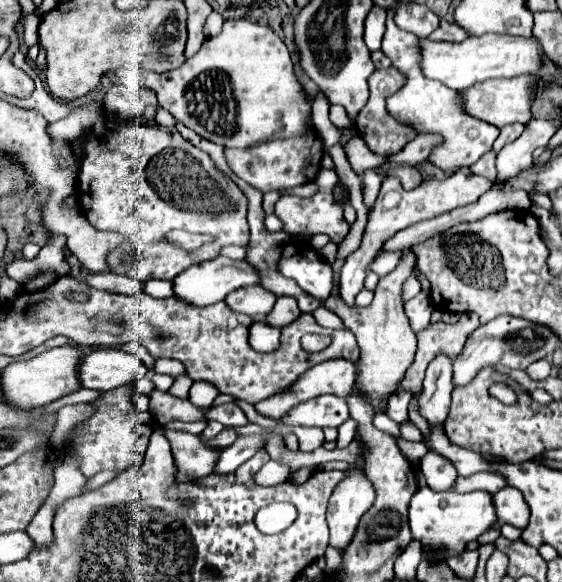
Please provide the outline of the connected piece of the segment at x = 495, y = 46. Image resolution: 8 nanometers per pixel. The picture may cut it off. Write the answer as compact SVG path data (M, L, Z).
M482 34L466 38L464 42L420 42L422 52L422 72L432 80L464 90L472 84L490 80L490 78L514 78L520 74L534 74L544 64L544 50L536 36L508 36L508 34Z

